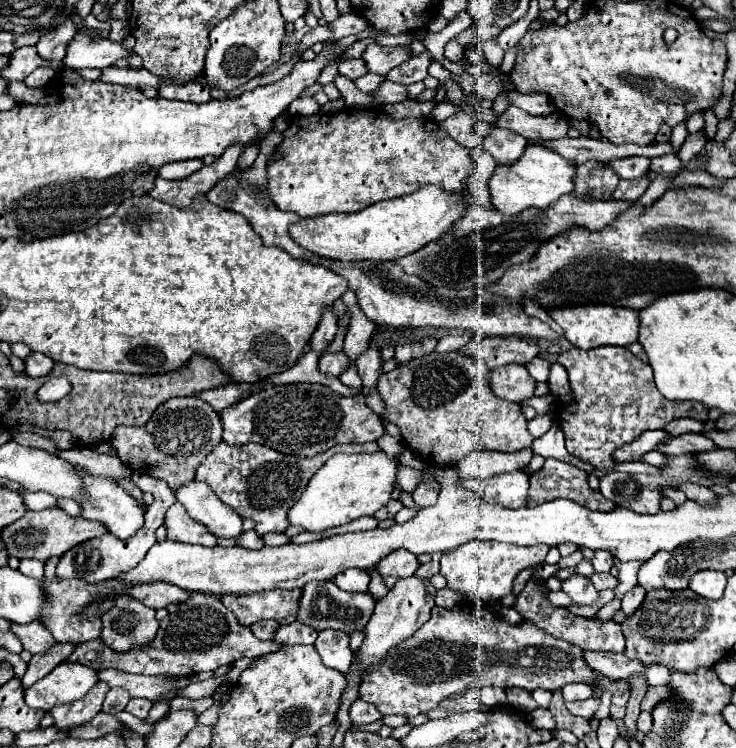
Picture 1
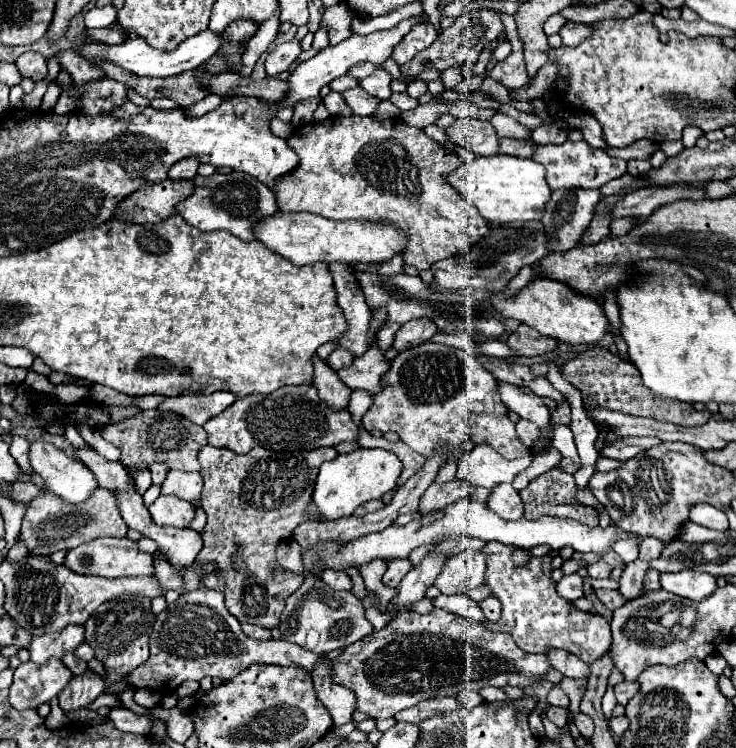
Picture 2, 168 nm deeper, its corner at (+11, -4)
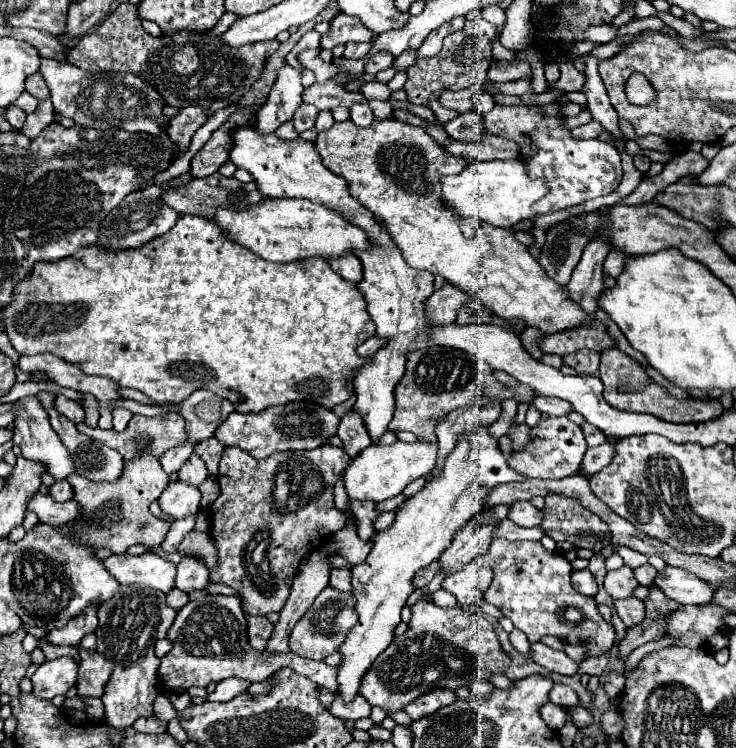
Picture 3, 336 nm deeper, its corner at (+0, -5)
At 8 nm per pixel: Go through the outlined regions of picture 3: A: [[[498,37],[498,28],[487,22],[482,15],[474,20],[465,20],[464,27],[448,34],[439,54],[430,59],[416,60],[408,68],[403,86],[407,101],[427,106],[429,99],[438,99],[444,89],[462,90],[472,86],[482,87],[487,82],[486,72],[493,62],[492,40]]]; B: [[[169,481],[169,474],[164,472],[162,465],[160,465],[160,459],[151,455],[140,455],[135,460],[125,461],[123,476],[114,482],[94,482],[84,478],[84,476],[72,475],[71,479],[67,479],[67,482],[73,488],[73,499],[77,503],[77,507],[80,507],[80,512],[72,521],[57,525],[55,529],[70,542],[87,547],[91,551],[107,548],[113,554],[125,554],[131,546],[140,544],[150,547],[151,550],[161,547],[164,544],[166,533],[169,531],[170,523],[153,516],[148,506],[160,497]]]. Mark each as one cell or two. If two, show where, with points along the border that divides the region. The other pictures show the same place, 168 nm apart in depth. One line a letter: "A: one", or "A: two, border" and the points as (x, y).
A: one
B: one

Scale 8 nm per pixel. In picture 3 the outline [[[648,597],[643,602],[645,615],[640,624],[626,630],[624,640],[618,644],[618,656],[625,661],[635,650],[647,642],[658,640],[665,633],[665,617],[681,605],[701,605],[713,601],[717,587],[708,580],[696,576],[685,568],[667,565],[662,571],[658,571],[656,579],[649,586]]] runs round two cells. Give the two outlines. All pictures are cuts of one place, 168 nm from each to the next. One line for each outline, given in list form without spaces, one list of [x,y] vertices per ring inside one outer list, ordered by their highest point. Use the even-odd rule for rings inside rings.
[[[667,565],[653,582],[668,598],[680,605],[701,605],[713,601],[717,587],[685,568]]]
[[[653,583],[649,587],[650,594],[643,602],[645,615],[642,622],[628,628],[624,640],[618,644],[618,656],[623,661],[628,658],[635,648],[662,637],[665,633],[665,617],[681,606],[675,600],[668,598]]]

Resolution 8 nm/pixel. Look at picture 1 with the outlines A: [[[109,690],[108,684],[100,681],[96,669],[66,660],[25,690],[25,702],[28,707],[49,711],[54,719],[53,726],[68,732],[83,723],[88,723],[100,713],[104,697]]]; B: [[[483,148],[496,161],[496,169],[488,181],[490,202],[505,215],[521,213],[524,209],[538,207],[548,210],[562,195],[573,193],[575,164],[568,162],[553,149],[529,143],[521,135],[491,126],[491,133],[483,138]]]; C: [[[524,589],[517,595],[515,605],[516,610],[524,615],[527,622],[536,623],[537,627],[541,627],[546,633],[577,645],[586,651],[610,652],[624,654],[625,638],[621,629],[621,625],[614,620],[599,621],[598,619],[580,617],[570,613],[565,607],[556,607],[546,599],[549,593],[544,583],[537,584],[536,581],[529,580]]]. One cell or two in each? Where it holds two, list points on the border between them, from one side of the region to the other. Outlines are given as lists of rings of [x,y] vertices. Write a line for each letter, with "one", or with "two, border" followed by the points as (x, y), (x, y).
A: two, border (99, 680), (81, 698), (66, 704), (57, 704), (50, 711)
B: two, border (529, 143), (524, 147), (523, 153), (515, 162), (497, 166)
C: one

